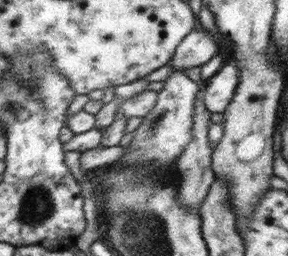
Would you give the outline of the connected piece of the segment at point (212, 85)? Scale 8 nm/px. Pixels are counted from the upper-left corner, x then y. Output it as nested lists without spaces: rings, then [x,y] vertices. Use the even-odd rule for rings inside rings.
[[[232,61],[216,72],[214,77],[210,77],[202,87],[204,92],[203,101],[210,113],[224,113],[226,106],[230,104],[238,86],[240,69],[238,63]]]

